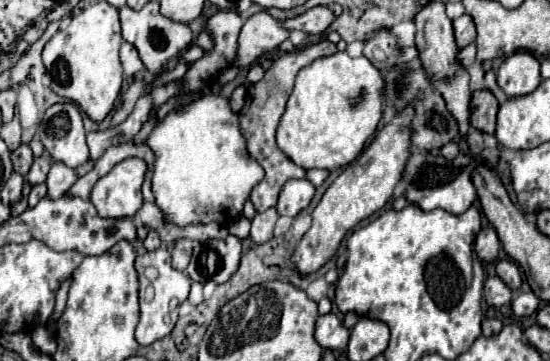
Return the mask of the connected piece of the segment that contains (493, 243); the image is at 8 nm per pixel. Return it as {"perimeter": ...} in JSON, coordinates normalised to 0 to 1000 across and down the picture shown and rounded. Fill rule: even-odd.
{"perimeter":[[[885,626],[878,632],[871,648],[867,648],[867,665],[864,665],[864,698],[875,720],[900,720],[904,704],[911,693],[911,670],[907,670],[907,654],[900,643],[896,626]]]}

